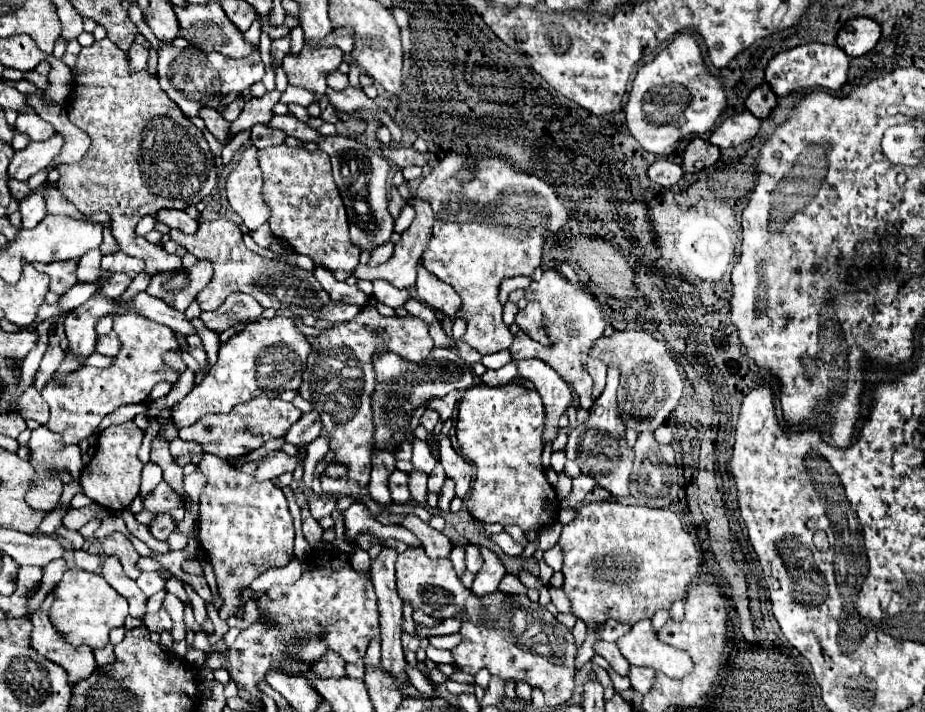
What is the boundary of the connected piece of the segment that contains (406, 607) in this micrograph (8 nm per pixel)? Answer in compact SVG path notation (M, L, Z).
M404 603L403 605L403 618L402 618L402 630L409 633L410 635L415 635L415 623L412 618L413 608L409 603Z

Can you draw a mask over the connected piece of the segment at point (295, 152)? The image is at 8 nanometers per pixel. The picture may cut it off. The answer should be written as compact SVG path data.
M277 145L259 151L263 171L263 199L271 209L269 225L277 239L285 239L297 253L309 255L315 265L325 265L339 281L351 277L359 265L361 249L349 237L345 205L333 181L329 155L323 151L305 151L299 147Z

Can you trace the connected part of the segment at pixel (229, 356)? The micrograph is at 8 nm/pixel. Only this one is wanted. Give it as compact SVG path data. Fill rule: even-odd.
M279 313L273 319L255 321L239 333L239 339L239 345L237 335L221 345L219 363L215 363L205 379L173 407L171 417L177 427L193 425L193 421L199 421L205 413L229 413L235 405L259 395L277 397L285 389L299 389L311 345L289 317Z

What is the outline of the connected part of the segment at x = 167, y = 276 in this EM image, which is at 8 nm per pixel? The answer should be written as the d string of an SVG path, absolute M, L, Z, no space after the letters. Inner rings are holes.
M199 259L189 269L175 269L173 273L159 273L151 279L147 293L163 299L167 305L177 311L185 311L197 293L209 285L213 277L213 265L205 259Z

